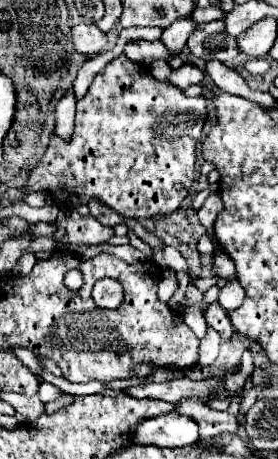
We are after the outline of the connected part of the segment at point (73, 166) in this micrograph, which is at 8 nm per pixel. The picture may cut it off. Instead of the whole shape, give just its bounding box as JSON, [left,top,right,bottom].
[23,55,205,219]

